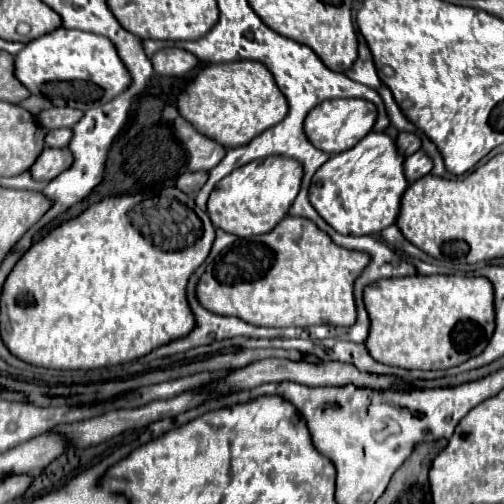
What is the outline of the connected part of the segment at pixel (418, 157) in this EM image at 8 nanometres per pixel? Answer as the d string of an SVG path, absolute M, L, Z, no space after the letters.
M417 151L413 155L409 155L403 163L403 171L405 171L405 179L407 183L415 183L417 179L421 179L423 175L427 175L433 169L431 159L425 155L425 151Z

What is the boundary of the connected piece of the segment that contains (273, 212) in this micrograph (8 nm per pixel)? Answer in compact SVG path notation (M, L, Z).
M279 155L247 163L217 183L207 199L209 219L217 229L237 237L263 235L287 215L291 203L299 193L301 177L303 167L297 161Z

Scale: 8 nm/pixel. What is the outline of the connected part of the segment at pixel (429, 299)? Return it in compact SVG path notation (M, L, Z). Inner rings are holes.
M411 275L379 279L363 289L365 309L369 313L369 335L365 347L369 355L385 365L401 369L449 369L477 357L495 329L493 287L485 277L461 277L461 275Z

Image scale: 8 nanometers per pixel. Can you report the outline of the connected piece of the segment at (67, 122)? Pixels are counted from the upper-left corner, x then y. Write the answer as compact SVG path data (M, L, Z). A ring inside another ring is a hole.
M51 107L45 111L39 111L35 115L39 127L43 129L59 129L59 127L73 127L81 119L81 111L69 109L69 107Z

